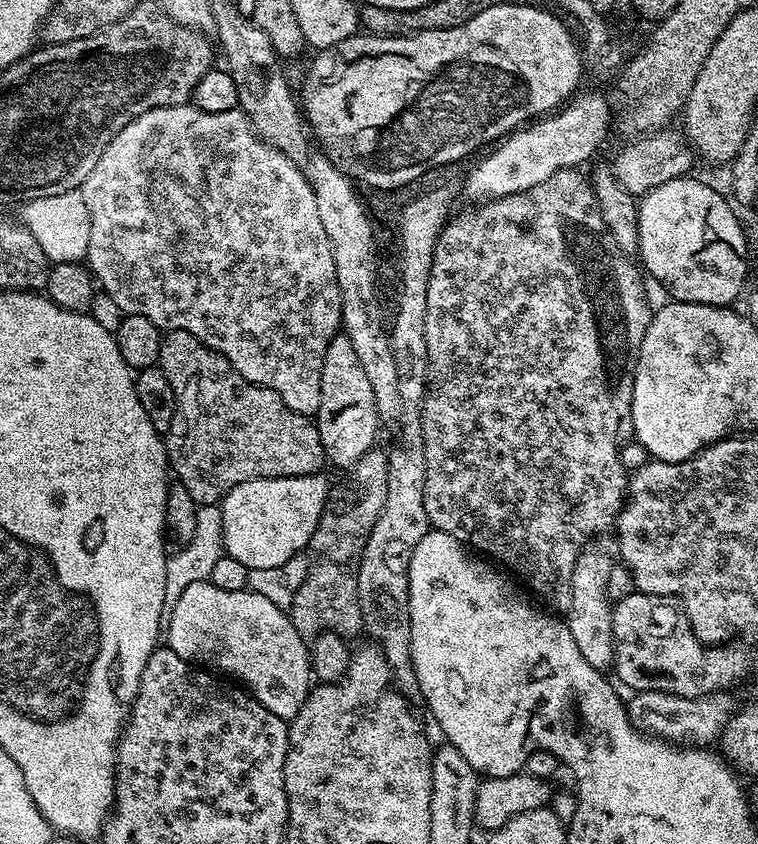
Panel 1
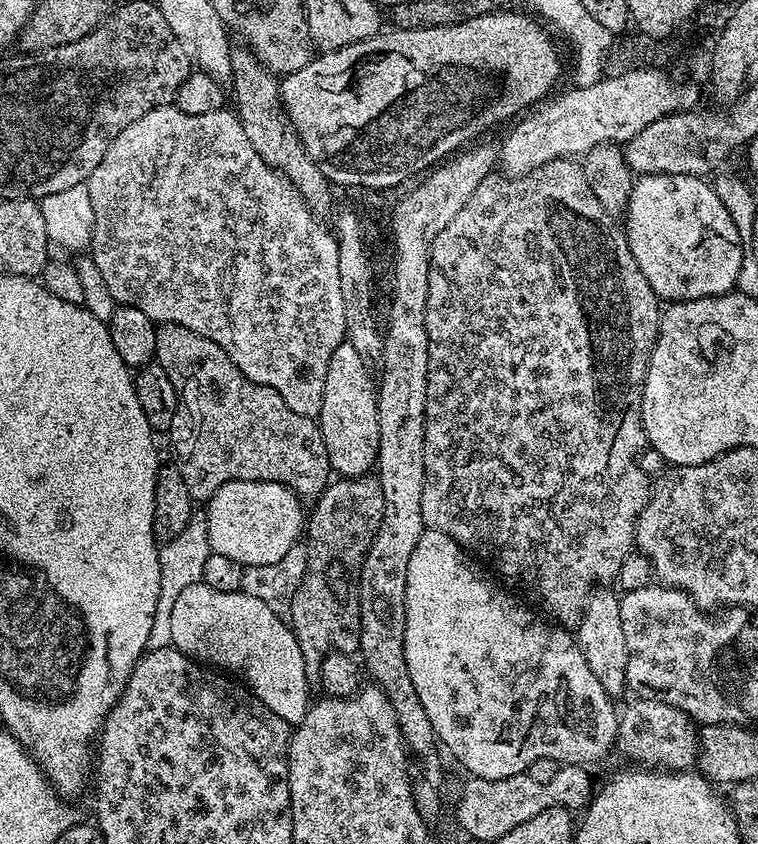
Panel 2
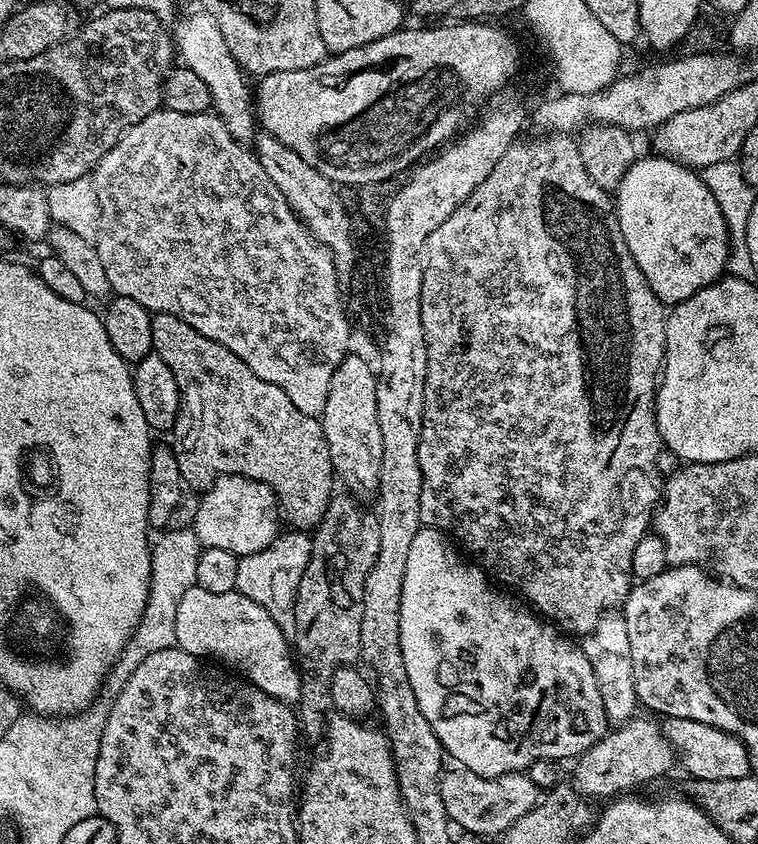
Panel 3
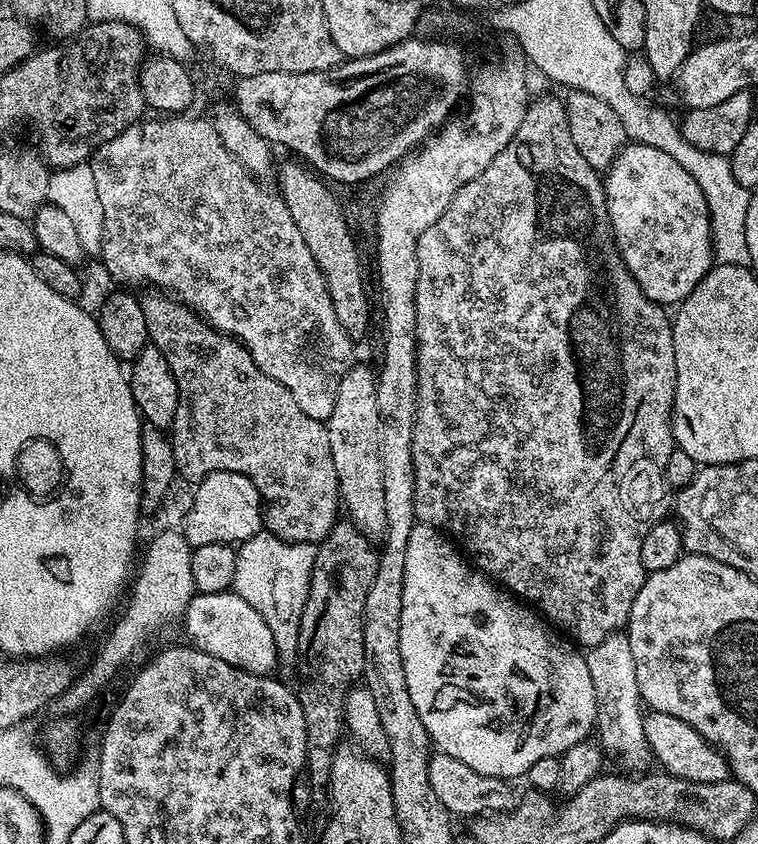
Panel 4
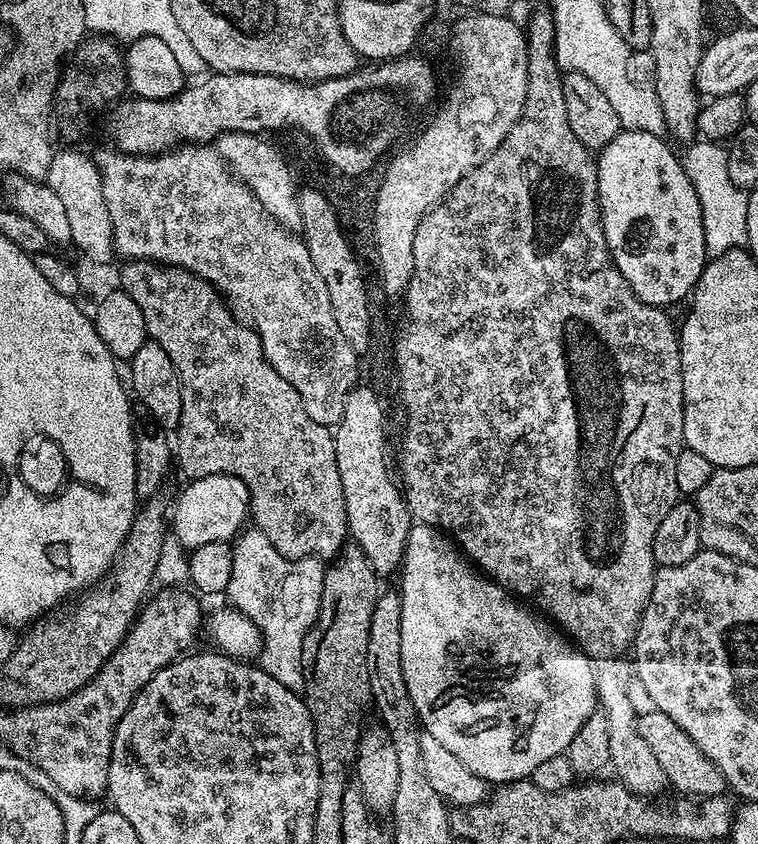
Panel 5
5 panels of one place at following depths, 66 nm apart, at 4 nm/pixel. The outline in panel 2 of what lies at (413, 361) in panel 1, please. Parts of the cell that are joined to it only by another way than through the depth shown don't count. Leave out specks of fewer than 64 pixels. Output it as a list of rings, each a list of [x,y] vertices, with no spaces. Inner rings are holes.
[[[485,142],[477,143],[475,146],[469,146],[453,155],[451,158],[443,161],[439,166],[433,167],[419,181],[421,182],[417,188],[412,188],[408,193],[401,195],[396,201],[395,208],[390,213],[392,219],[392,240],[396,243],[396,265],[392,268],[392,305],[388,308],[388,324],[386,320],[386,327],[382,332],[382,339],[384,342],[384,351],[382,353],[382,361],[384,360],[384,374],[378,378],[378,391],[376,393],[376,405],[378,406],[378,434],[380,435],[380,445],[378,446],[378,454],[376,455],[376,468],[380,477],[380,489],[382,490],[382,498],[384,499],[384,517],[380,523],[378,534],[374,538],[374,542],[370,546],[370,550],[364,556],[364,565],[362,566],[362,574],[360,575],[360,646],[359,651],[364,652],[362,655],[362,664],[368,672],[373,676],[375,687],[380,688],[385,694],[386,698],[390,698],[390,706],[394,706],[394,714],[398,718],[398,726],[402,730],[402,738],[405,744],[408,745],[409,753],[413,757],[420,759],[420,776],[418,775],[412,782],[412,797],[418,806],[418,810],[423,814],[425,820],[432,822],[440,812],[440,787],[444,784],[444,768],[440,765],[440,752],[438,741],[436,739],[436,731],[434,726],[430,726],[430,717],[426,714],[426,706],[422,706],[422,698],[418,698],[418,690],[414,690],[414,682],[410,682],[410,670],[406,666],[406,570],[410,566],[410,554],[414,554],[414,546],[418,546],[418,538],[426,531],[424,526],[424,519],[422,518],[422,486],[424,485],[424,415],[426,414],[426,382],[428,381],[428,335],[426,334],[426,298],[430,290],[430,250],[434,246],[434,238],[438,238],[438,234],[442,234],[444,227],[458,214],[458,210],[462,210],[462,206],[466,206],[466,202],[470,202],[470,194],[474,194],[474,190],[478,190],[478,186],[486,179],[486,177],[493,175],[494,169],[498,164],[498,152],[495,147],[484,144]]]

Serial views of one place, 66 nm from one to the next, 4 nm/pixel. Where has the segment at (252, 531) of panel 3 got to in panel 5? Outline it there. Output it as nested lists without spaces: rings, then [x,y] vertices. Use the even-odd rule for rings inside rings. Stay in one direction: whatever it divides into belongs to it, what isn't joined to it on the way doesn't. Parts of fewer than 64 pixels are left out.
[[[210,474],[188,480],[185,485],[176,500],[176,509],[170,512],[171,535],[185,550],[207,546],[209,542],[231,541],[245,527],[244,519],[249,519],[250,509],[246,482],[242,478]]]

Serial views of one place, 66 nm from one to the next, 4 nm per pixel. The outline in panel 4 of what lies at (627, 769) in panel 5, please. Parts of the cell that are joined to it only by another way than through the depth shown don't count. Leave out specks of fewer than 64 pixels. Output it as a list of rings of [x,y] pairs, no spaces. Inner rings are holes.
[[[618,631],[612,636],[607,636],[602,642],[598,642],[598,646],[587,649],[586,659],[590,670],[590,682],[594,682],[595,731],[598,733],[600,747],[609,757],[621,756],[628,767],[625,769],[647,769],[649,765],[647,766],[645,758],[648,759],[650,749],[644,733],[646,708],[640,699],[638,674],[634,674],[634,653],[630,651],[627,635]]]

